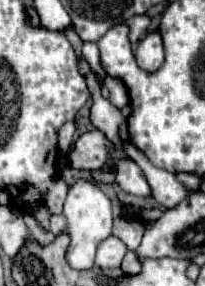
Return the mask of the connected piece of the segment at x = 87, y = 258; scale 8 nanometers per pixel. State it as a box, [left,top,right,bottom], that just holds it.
[63,180,111,270]

